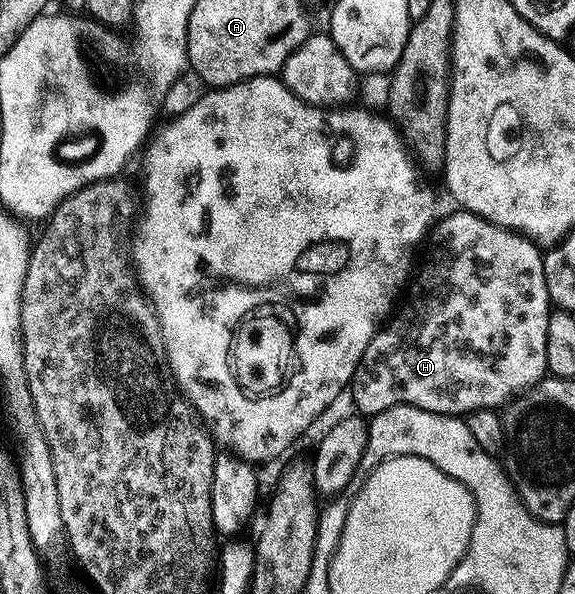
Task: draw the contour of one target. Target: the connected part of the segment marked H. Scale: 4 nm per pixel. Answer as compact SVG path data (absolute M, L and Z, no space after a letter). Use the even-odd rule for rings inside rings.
M455 212L449 217L442 218L440 222L437 220L427 234L426 244L423 246L423 249L425 248L424 262L421 265L419 262L414 273L414 280L411 282L416 286L416 301L412 301L412 305L406 305L408 309L405 309L401 304L395 316L381 328L379 333L374 335L374 339L370 339L364 357L356 368L356 374L352 376L350 394L352 393L353 403L361 409L357 409L361 414L375 415L392 409L395 405L412 405L415 409L438 413L442 417L460 417L461 415L476 413L480 409L499 410L500 405L506 404L507 401L509 403L515 402L517 398L527 393L533 385L544 380L548 373L546 327L548 326L550 312L550 282L544 274L546 258L540 254L543 253L541 246L518 233L513 233L511 230L491 225L489 221L484 221L473 213Z

